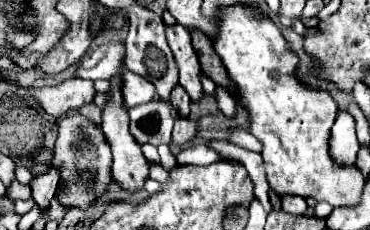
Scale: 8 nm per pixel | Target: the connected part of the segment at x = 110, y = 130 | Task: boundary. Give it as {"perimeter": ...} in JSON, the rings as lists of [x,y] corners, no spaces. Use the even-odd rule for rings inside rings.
{"perimeter":[[[116,77],[116,81],[112,81],[112,89],[110,89],[110,103],[104,107],[102,111],[102,131],[112,147],[112,155],[114,155],[114,165],[112,165],[112,177],[114,181],[126,189],[126,191],[138,191],[144,187],[144,181],[148,179],[148,161],[142,155],[140,145],[136,145],[132,141],[132,135],[128,133],[128,115],[124,113],[124,101],[120,97],[120,77]]]}

